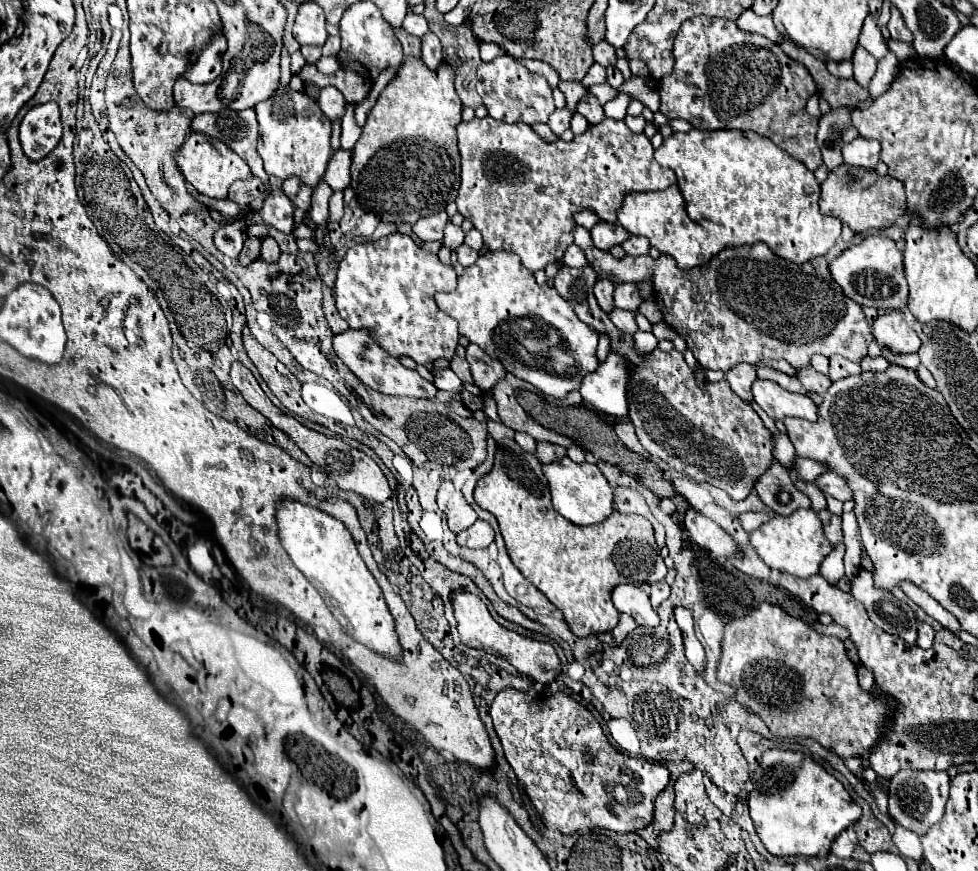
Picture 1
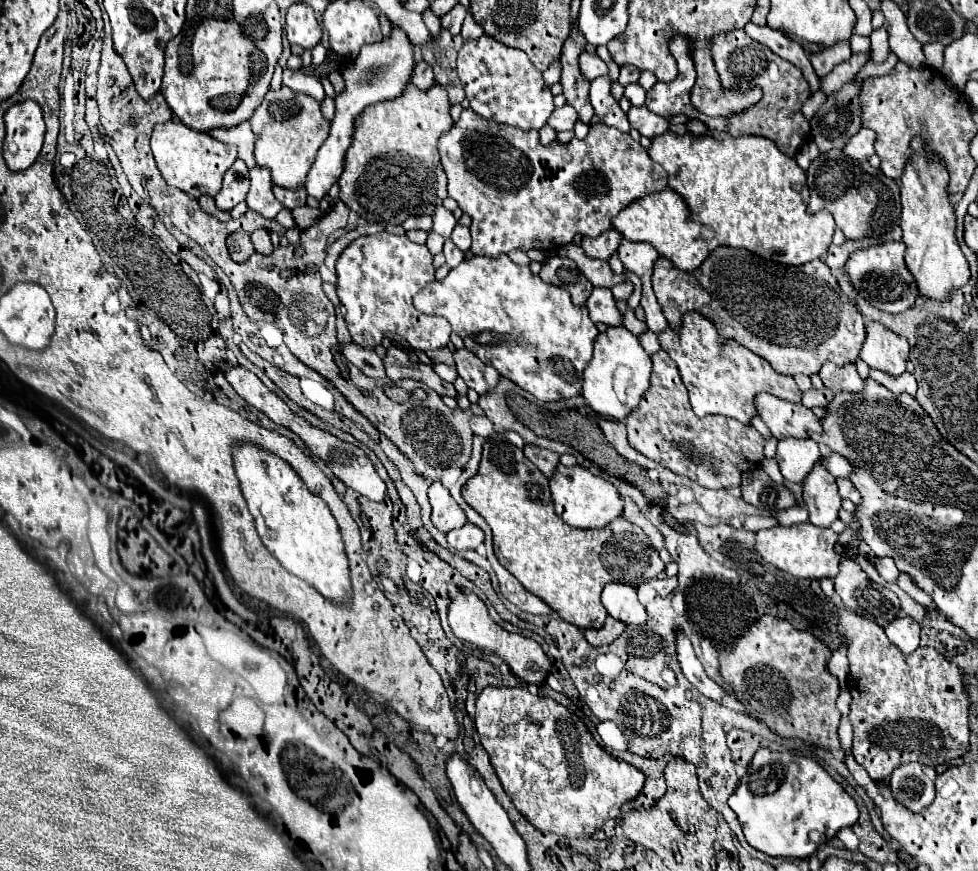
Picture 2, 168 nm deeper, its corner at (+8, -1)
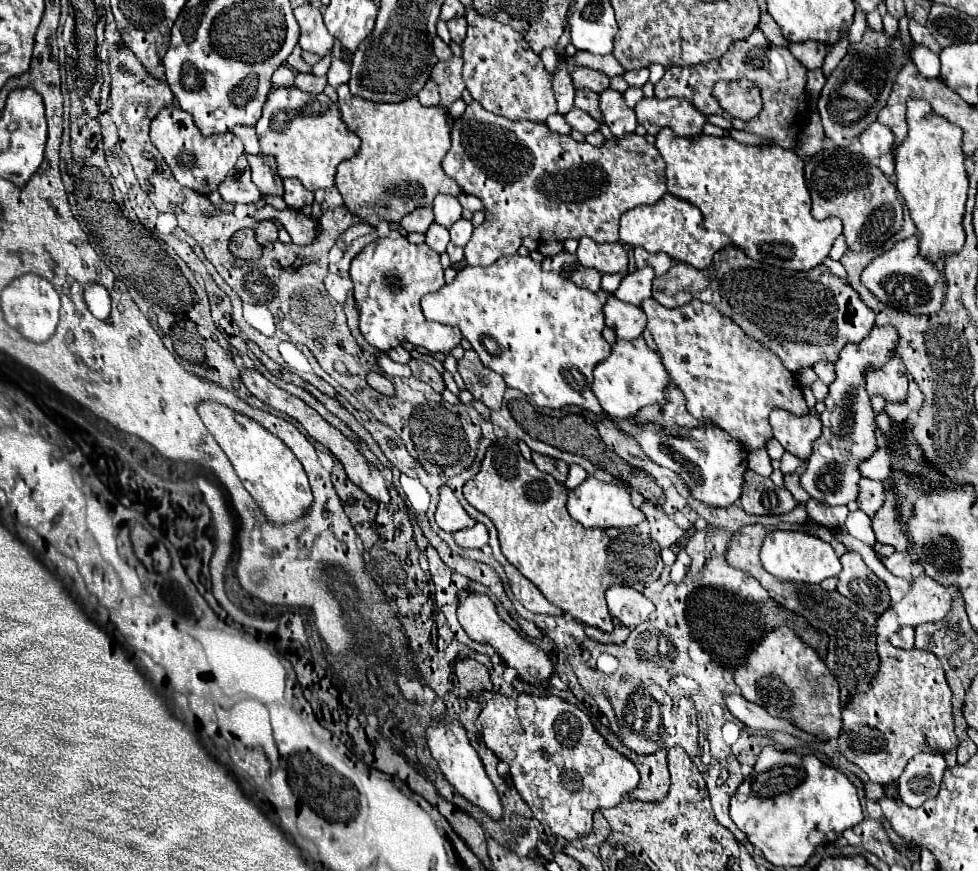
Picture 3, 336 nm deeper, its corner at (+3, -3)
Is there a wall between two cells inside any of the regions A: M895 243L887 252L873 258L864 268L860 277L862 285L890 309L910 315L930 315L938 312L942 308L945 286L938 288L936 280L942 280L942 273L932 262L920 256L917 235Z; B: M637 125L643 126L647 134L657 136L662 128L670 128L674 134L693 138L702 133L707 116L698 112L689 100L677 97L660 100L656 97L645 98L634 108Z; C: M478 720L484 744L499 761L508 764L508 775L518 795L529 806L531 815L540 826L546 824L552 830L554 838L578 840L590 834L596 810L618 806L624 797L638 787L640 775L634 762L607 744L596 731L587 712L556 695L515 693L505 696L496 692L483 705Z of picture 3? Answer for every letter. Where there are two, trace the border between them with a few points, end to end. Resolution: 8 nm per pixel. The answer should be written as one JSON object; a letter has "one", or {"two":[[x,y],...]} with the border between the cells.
{"A":"one","B":"one","C":"one"}

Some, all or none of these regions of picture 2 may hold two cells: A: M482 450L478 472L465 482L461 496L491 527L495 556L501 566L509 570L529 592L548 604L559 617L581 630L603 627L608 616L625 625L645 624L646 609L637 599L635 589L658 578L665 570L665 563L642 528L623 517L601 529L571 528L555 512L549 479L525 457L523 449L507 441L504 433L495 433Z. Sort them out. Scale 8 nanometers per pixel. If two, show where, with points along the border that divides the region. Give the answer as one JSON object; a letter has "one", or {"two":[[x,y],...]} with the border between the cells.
{"A":{"two":[[635,588],[627,583],[617,581],[609,582],[602,588],[599,599],[609,615]]}}

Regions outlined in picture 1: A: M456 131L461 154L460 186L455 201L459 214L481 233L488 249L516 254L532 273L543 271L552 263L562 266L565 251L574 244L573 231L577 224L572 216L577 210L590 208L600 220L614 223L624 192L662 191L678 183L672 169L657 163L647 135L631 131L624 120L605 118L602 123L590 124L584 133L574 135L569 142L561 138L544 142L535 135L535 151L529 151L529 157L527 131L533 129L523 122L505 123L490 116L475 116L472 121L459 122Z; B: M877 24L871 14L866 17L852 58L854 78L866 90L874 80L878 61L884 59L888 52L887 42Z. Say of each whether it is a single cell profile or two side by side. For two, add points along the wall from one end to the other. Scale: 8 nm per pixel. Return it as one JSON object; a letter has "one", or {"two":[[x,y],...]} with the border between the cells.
{"A":"one","B":{"two":[[858,46],[861,45],[877,62]]}}

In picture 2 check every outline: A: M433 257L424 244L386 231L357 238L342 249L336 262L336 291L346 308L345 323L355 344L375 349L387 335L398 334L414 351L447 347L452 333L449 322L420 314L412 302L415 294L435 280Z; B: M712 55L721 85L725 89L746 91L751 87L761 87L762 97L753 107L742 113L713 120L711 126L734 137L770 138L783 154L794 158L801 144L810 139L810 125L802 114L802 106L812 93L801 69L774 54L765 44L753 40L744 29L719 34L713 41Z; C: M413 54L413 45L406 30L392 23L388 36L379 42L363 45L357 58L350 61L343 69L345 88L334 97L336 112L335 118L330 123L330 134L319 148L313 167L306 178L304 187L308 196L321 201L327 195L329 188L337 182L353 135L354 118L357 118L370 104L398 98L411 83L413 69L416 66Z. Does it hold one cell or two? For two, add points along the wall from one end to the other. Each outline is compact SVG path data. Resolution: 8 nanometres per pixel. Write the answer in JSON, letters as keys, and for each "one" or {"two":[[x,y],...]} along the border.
{"A":"one","B":"one","C":"one"}

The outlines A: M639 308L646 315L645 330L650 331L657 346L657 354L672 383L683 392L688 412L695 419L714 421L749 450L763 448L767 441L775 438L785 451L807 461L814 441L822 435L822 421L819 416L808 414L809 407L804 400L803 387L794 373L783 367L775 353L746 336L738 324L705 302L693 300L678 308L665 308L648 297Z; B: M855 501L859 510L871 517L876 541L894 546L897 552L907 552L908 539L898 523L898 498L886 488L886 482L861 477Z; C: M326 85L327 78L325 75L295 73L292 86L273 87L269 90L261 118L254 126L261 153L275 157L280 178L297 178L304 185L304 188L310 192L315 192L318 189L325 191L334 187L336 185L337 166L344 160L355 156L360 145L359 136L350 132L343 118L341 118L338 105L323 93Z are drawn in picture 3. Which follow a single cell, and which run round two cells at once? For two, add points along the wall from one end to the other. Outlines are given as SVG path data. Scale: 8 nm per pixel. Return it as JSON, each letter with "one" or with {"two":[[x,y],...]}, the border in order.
{"A":{"two":[[807,414],[794,414],[781,407],[775,407],[768,414],[768,423],[773,437]]},"B":{"two":[[886,488],[883,501],[872,517]]},"C":{"two":[[292,85],[309,93],[322,93]]}}

